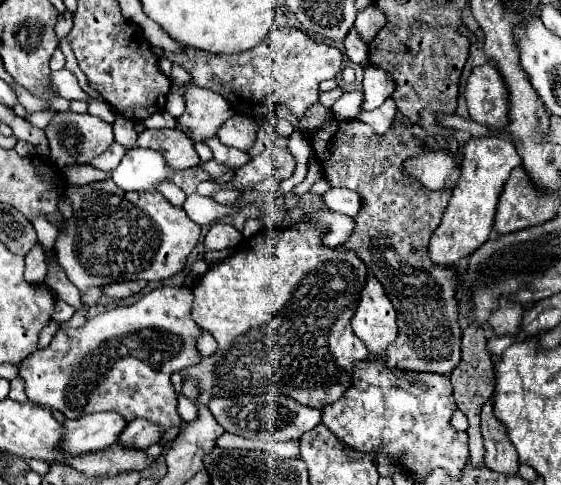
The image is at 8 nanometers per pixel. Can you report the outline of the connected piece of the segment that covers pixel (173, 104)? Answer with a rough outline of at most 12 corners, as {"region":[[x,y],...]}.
{"region":[[180,90],[168,94],[166,110],[174,118],[184,112],[184,98]]}

